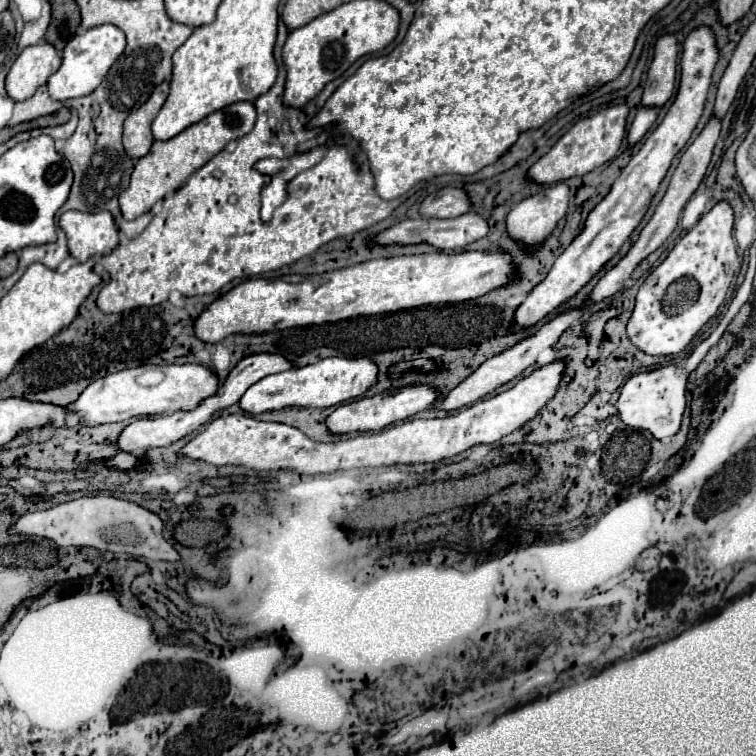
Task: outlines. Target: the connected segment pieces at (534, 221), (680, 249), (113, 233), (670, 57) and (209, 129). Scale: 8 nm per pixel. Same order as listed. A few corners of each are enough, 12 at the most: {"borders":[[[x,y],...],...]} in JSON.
{"borders":[[[557,182],[521,200],[507,232],[527,246],[565,216],[569,188]],[[715,204],[641,284],[629,340],[679,354],[725,300],[733,208]],[[69,210],[59,218],[77,262],[119,244],[111,212]],[[673,34],[655,42],[643,106],[663,106],[675,88]],[[235,102],[153,142],[119,196],[125,220],[149,212],[223,146],[249,134]]]}

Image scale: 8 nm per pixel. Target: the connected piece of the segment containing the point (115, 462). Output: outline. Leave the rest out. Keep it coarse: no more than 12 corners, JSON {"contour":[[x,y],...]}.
{"contour":[[119,452],[105,462],[121,470],[129,470],[137,464],[137,456]]}

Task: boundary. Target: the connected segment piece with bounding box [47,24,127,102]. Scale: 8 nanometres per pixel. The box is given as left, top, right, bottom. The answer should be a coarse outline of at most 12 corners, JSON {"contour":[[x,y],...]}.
{"contour":[[113,24],[71,38],[47,82],[51,98],[91,94],[123,54]]}

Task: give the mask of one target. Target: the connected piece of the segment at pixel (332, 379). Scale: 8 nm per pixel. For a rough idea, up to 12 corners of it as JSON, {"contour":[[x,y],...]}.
{"contour":[[367,358],[317,364],[257,380],[247,414],[329,408],[377,384]]}

